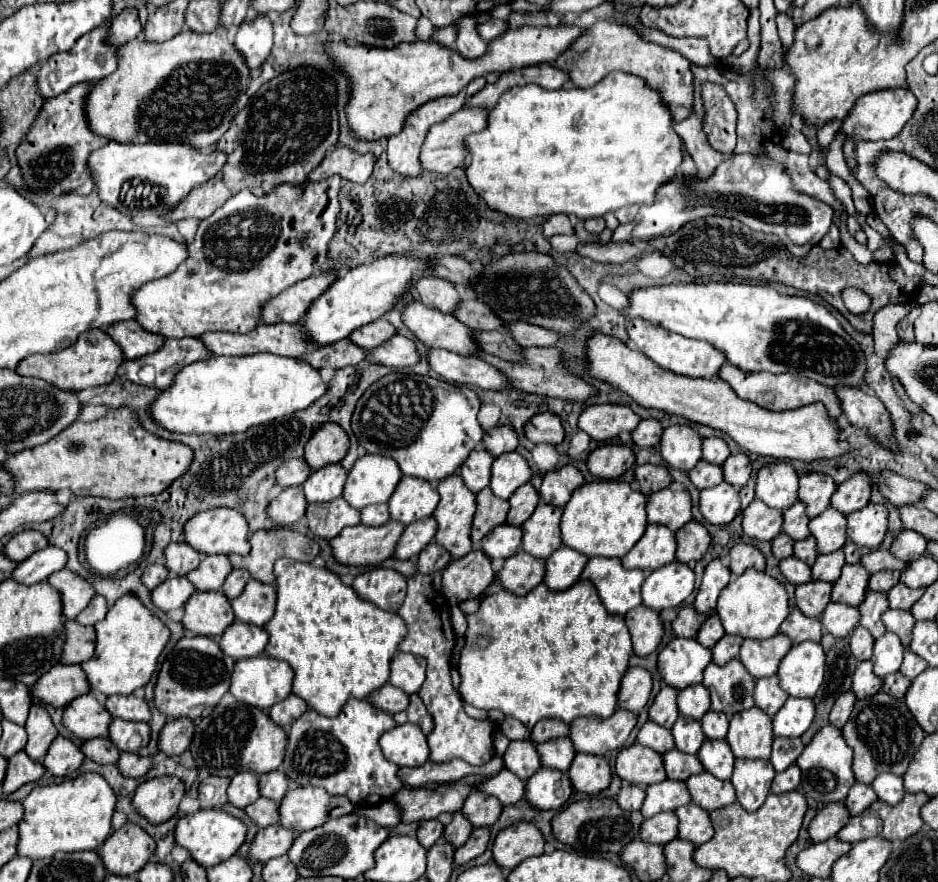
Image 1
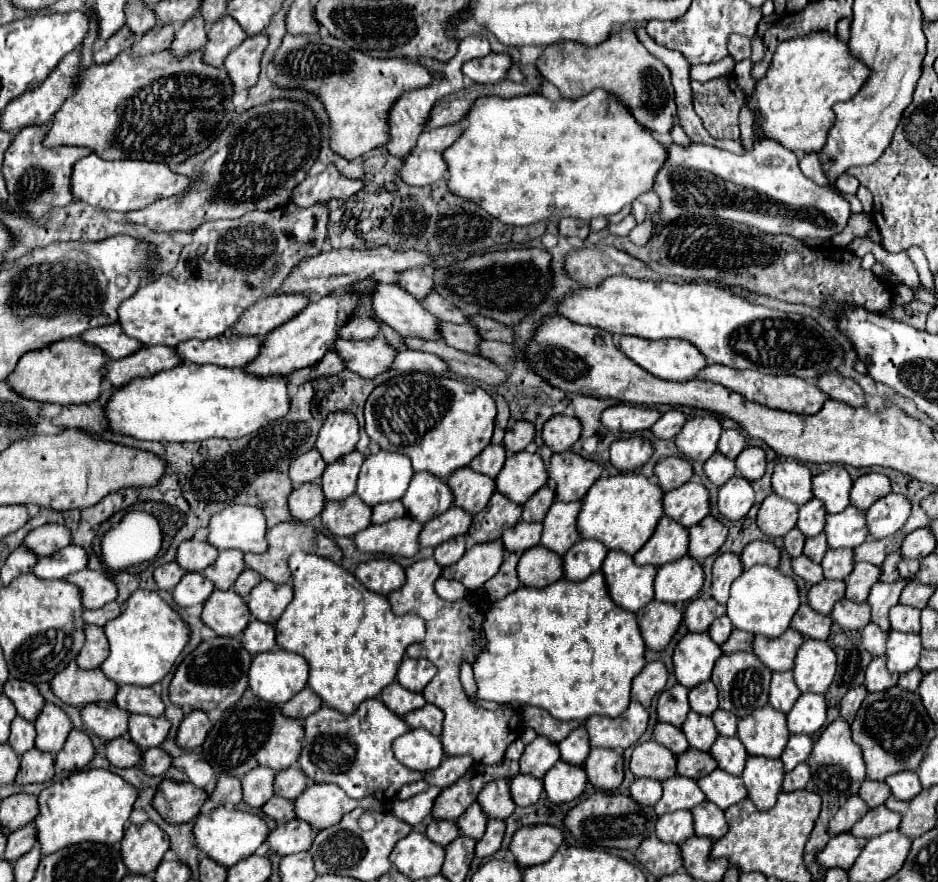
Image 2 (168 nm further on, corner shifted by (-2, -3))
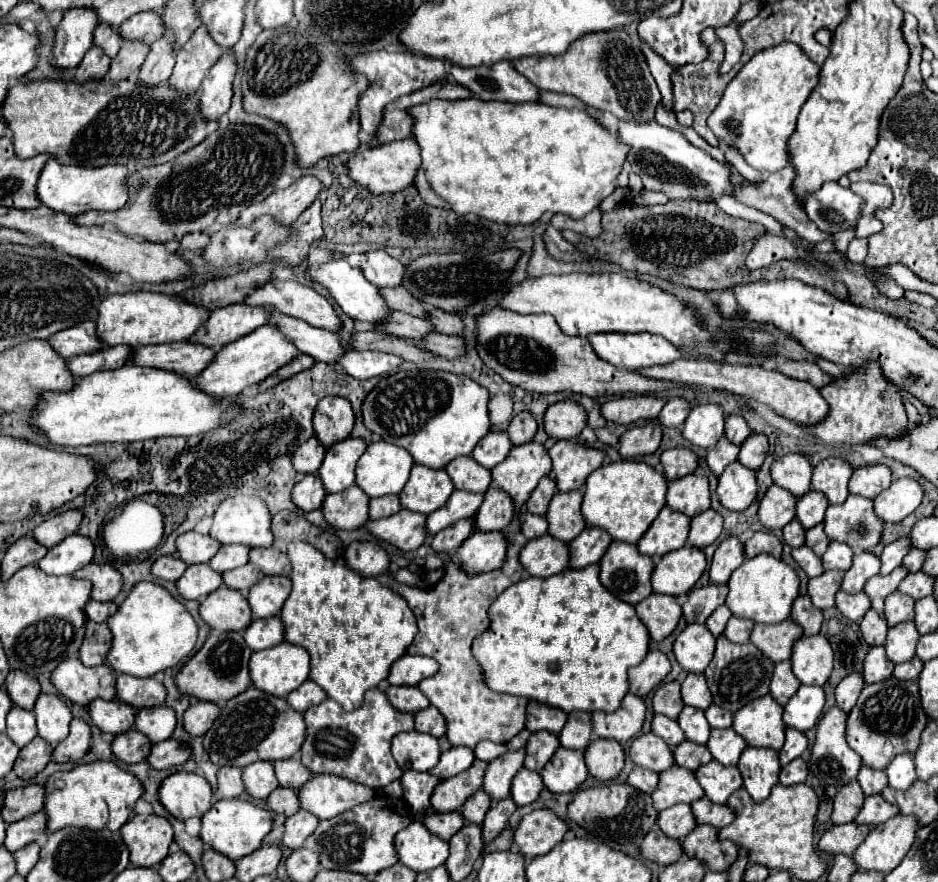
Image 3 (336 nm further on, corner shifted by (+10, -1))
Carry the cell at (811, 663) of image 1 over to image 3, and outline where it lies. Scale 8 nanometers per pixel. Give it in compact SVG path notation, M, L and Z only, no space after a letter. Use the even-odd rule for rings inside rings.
M824 635L800 637L792 647L792 673L802 685L824 685L832 671L832 647Z

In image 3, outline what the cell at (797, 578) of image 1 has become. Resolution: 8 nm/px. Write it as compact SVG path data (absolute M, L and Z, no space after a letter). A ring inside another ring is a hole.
M798 547L798 549L792 549L792 557L794 561L804 569L804 573L808 577L816 577L816 575L822 575L822 565L820 565L820 557L814 555L814 551L810 551L808 547Z

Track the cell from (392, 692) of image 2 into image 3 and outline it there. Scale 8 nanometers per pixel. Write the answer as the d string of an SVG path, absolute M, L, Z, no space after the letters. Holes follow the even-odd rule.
M386 685L384 693L386 693L388 701L392 703L392 707L398 707L398 711L404 711L404 713L416 713L430 705L430 701L424 699L424 695L420 693L418 687Z

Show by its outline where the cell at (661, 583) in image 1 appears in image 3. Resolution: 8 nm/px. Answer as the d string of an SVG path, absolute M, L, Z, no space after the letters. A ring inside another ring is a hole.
M686 545L684 549L670 551L658 561L658 565L652 571L652 591L654 593L664 593L664 595L674 595L674 597L682 595L682 593L688 593L694 587L694 583L700 579L704 569L706 569L706 557L704 557L702 549Z

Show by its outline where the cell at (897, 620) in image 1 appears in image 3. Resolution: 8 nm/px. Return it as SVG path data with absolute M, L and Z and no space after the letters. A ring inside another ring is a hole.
M894 591L892 595L886 597L884 617L888 621L888 627L894 627L904 621L912 621L914 619L914 599L904 593Z

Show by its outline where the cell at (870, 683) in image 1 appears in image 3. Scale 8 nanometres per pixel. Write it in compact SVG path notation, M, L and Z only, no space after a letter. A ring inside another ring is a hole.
M870 647L862 667L864 681L870 685L870 683L878 683L880 679L888 679L892 675L892 669L894 669L894 663L886 659L884 647Z

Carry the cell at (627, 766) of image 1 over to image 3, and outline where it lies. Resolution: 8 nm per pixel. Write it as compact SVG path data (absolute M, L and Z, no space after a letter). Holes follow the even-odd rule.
M646 733L634 739L628 755L634 765L656 771L656 773L662 773L674 765L672 749L654 733Z

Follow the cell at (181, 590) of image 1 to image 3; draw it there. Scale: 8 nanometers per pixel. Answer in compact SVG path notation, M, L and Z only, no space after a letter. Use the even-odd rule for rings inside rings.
M190 565L176 581L176 589L184 599L204 599L222 585L222 575L208 565Z

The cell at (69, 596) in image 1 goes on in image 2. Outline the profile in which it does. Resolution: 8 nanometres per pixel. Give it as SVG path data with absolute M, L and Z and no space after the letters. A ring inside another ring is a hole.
M84 569L78 573L72 573L68 577L70 583L78 585L82 589L82 605L84 609L96 609L102 607L118 597L116 583L102 571Z

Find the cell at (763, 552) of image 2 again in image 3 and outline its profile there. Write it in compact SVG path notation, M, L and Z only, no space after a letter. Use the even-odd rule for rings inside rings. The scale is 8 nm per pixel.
M758 531L758 533L754 533L754 535L744 543L744 555L746 555L746 559L750 559L750 557L760 555L760 553L768 553L768 555L780 559L780 553L782 553L782 543L780 543L780 539L778 539L774 533L768 533L768 531Z

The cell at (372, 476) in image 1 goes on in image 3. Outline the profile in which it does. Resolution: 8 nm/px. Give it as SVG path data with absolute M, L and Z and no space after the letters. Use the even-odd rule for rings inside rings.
M376 441L370 443L356 463L356 485L370 497L398 495L408 481L414 461L404 449Z

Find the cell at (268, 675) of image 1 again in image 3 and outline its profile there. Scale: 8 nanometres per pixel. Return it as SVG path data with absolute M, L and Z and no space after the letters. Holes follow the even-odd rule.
M280 643L272 649L256 651L248 663L252 685L268 695L286 697L300 687L310 673L310 657L304 647Z

